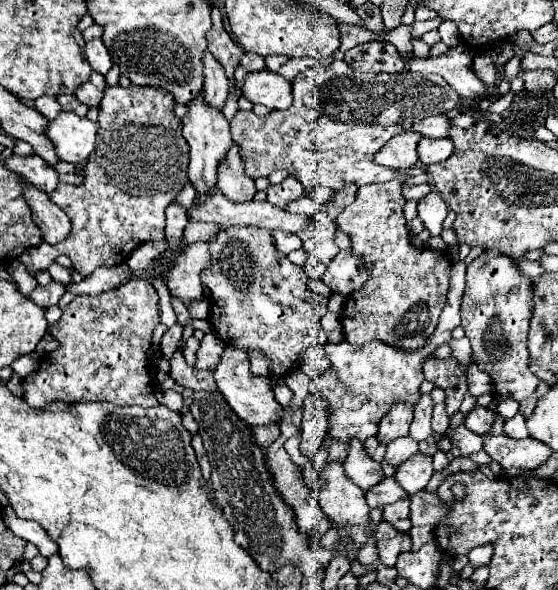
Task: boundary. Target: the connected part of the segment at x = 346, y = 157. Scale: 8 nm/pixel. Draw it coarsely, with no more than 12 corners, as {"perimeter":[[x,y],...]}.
{"perimeter":[[345,61],[293,81],[293,105],[237,111],[251,179],[287,169],[341,189],[409,175],[373,161],[459,103],[439,75]]}

